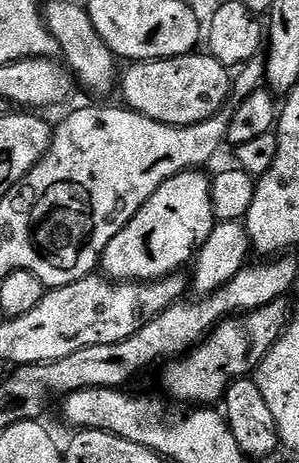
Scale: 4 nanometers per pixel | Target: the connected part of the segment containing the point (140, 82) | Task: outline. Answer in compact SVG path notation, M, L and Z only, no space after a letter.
M187 54L164 61L136 61L121 73L122 104L133 113L140 113L166 125L192 125L208 121L220 112L233 93L230 70L210 54Z

